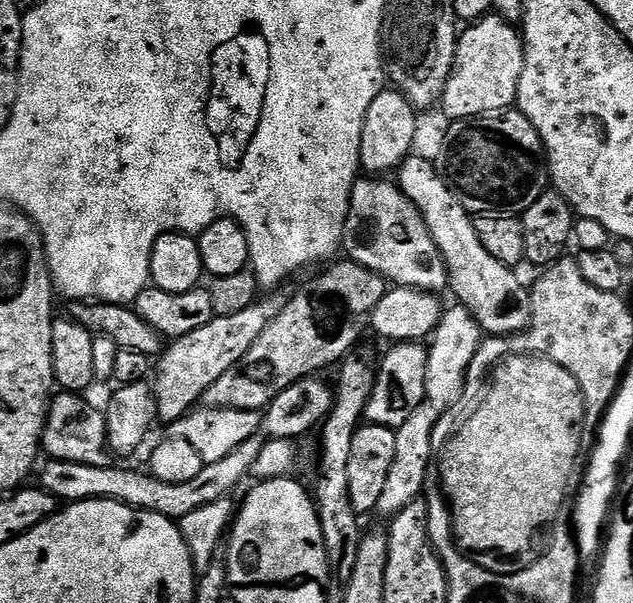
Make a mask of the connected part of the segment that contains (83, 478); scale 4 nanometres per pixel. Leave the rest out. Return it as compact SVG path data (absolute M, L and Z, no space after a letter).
M259 436L251 437L230 453L226 459L218 463L205 465L197 477L190 483L162 483L162 479L153 477L151 472L139 473L136 469L116 469L117 467L90 467L82 463L66 463L49 460L44 470L41 468L39 488L56 498L60 503L77 501L117 501L132 509L141 509L143 513L166 515L179 519L190 515L190 511L198 511L215 501L225 500L228 492L247 475L256 469L256 461L264 449L265 442Z

